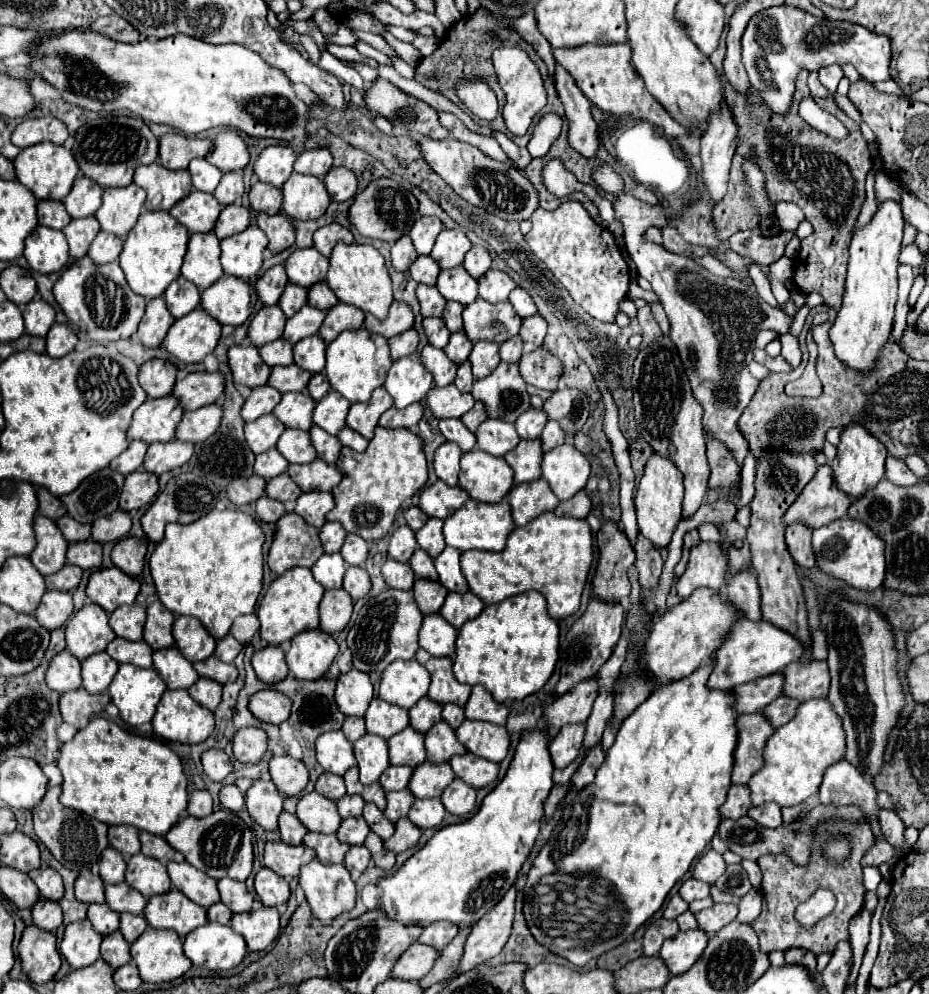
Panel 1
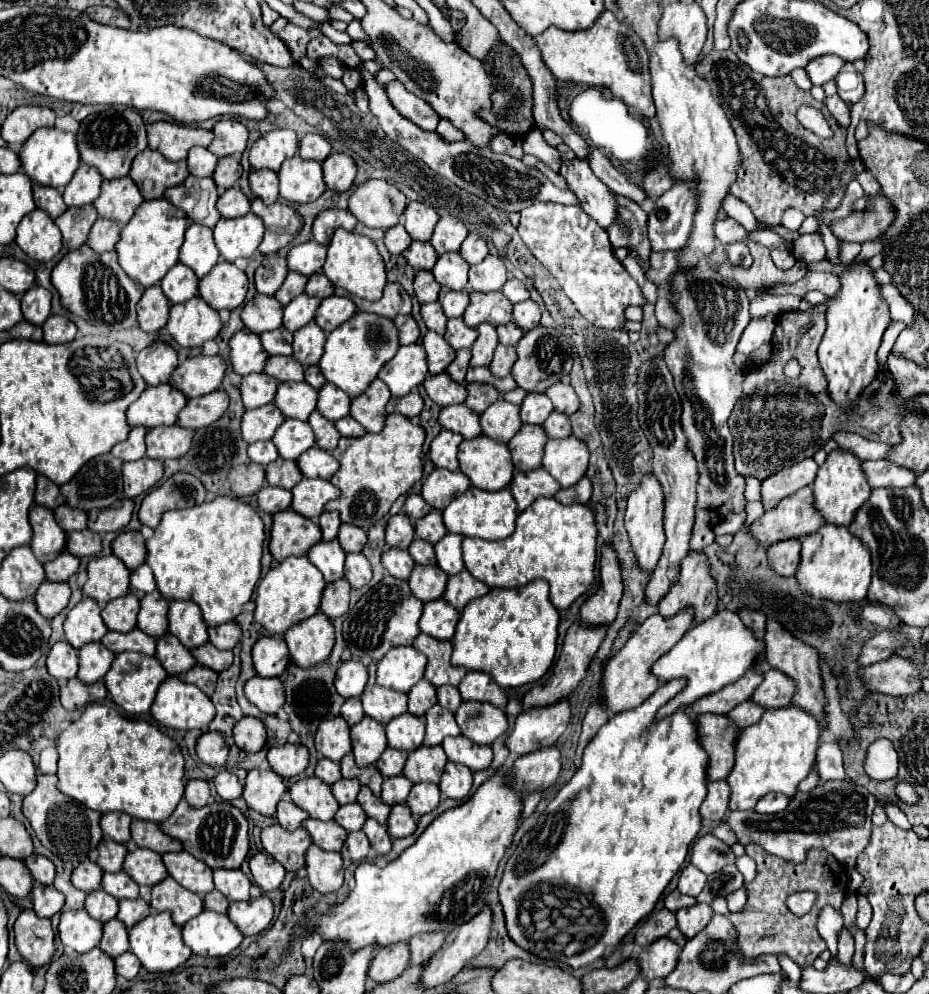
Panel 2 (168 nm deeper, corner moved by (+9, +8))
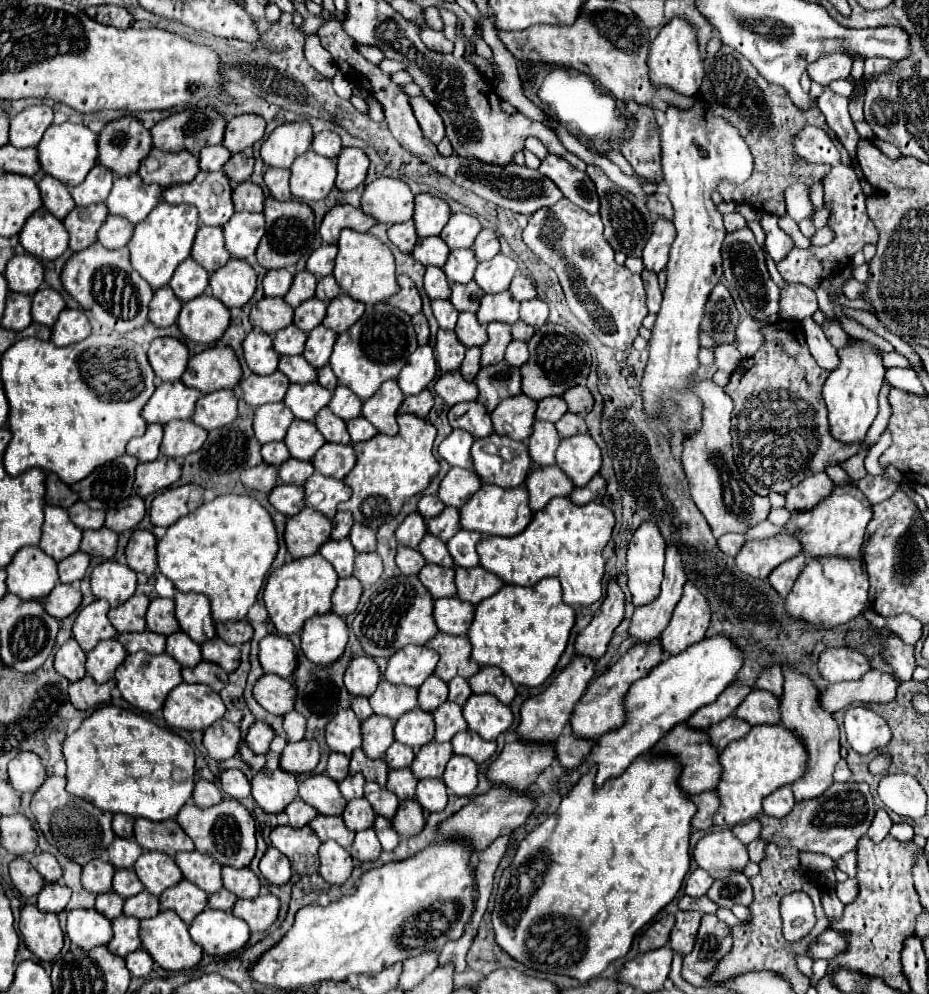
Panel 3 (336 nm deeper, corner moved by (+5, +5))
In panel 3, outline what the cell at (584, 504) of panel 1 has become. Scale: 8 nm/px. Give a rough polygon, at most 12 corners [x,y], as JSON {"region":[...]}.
{"region":[[596,474],[586,486],[574,488],[570,500],[582,506],[606,494],[606,480]]}

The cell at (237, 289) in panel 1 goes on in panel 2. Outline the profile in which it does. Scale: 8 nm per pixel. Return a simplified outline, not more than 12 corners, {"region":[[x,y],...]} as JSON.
{"region":[[220,261],[198,291],[212,309],[244,303],[248,279]]}

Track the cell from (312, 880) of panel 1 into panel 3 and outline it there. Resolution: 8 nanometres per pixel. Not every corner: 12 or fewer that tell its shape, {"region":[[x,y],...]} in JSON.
{"region":[[338,842],[320,846],[320,876],[344,884],[354,858]]}

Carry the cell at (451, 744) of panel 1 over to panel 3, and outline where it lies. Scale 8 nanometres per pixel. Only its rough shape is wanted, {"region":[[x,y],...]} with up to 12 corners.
{"region":[[446,700],[434,710],[436,742],[468,730],[462,706]]}

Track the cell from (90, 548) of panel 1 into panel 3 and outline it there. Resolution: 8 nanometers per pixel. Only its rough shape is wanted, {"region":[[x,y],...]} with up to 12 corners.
{"region":[[84,530],[82,552],[114,558],[118,534]]}

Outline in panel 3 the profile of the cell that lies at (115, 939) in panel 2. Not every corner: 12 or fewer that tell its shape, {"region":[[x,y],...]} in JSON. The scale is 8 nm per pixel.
{"region":[[112,920],[108,950],[126,956],[140,948],[140,920]]}

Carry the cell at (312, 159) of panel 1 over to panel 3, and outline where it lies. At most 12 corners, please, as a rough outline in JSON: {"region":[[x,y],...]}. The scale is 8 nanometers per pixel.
{"region":[[336,132],[314,136],[312,150],[336,160],[342,140]]}

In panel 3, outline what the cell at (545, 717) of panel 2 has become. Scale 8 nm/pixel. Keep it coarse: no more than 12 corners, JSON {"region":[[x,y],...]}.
{"region":[[506,744],[486,768],[494,786],[522,792],[554,760],[552,746]]}

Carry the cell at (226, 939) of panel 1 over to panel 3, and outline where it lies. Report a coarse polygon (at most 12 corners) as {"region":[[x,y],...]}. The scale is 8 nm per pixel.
{"region":[[206,908],[190,936],[210,956],[238,952],[250,928],[232,912]]}

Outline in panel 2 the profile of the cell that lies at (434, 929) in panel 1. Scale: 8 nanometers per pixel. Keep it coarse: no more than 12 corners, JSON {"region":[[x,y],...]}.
{"region":[[446,933],[410,939],[410,961],[420,965],[444,943]]}

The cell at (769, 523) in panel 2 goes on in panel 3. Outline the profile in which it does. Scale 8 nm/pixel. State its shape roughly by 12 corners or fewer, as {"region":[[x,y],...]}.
{"region":[[782,534],[746,542],[734,560],[748,576],[768,578],[802,552]]}

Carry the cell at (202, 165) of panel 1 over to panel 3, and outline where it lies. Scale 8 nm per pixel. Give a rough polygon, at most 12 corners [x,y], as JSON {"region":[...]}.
{"region":[[222,144],[200,152],[200,170],[222,170],[232,154]]}

